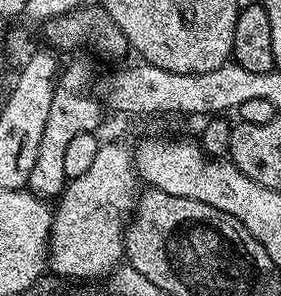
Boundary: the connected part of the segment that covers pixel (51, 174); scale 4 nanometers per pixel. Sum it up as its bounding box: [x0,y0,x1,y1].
[26,61,102,199]

